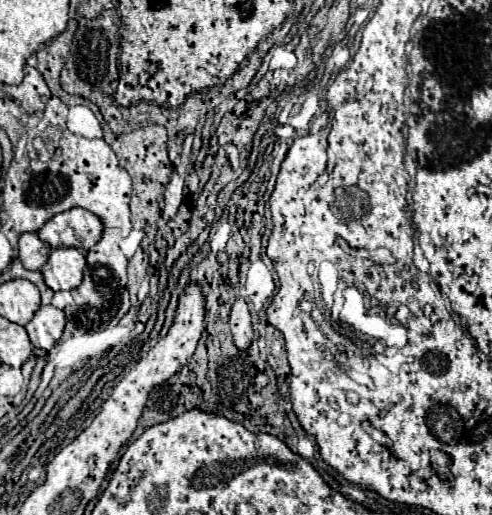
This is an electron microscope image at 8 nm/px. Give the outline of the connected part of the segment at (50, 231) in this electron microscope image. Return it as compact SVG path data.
M74 207L74 209L68 209L68 211L62 211L58 215L54 215L40 231L40 239L46 241L50 247L64 247L62 239L60 239L60 233L66 231L66 229L72 229L74 231L74 237L80 239L80 251L86 253L90 243L94 243L94 233L98 233L98 239L100 239L100 233L104 231L104 223L100 217L96 217L94 213L82 209L82 207Z

